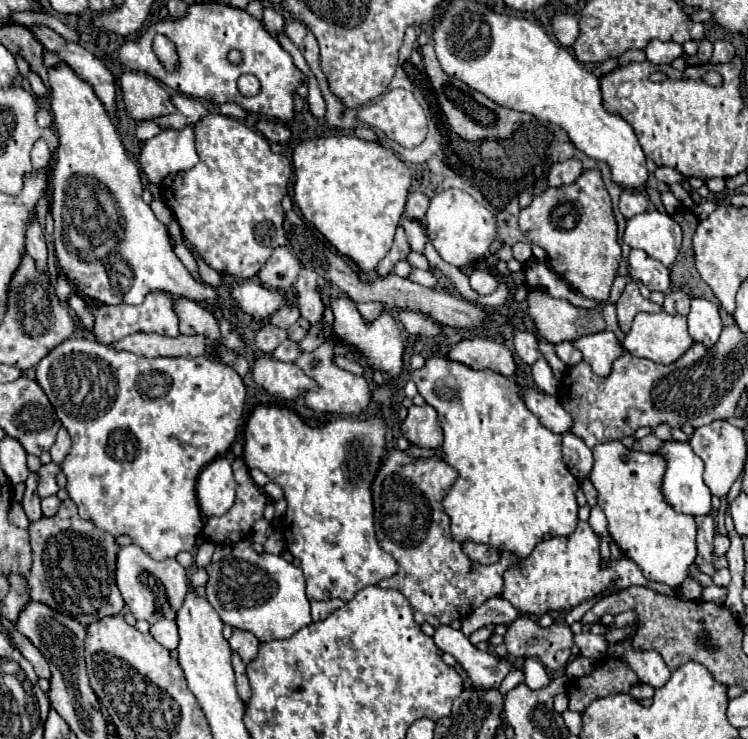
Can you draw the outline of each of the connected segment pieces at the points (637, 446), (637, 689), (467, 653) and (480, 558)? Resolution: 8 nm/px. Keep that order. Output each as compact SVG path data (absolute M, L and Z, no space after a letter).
M650 434L640 440L635 441L632 449L652 453L658 450L662 446L662 440L656 438L653 434Z
M636 684L632 690L630 690L630 696L634 700L644 700L644 698L652 698L654 696L654 688L648 686L648 684Z
M440 626L436 628L432 636L434 644L438 650L452 654L456 662L466 670L466 674L472 680L472 686L476 690L494 690L500 686L504 676L516 668L508 660L498 658L496 654L482 652L476 646L470 644L470 640L460 632L450 626Z
M464 542L462 550L466 552L466 556L470 556L474 562L480 562L480 564L494 564L500 560L498 552L490 546L484 546L484 544L476 544L476 542Z

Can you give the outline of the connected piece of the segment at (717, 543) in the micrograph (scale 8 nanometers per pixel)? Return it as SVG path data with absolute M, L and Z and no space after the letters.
M716 534L716 536L714 536L714 556L716 556L716 558L724 556L724 554L728 552L728 548L730 548L730 538Z

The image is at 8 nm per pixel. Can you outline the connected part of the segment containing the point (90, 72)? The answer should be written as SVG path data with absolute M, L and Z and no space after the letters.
M32 26L34 36L42 42L44 48L58 52L60 58L84 80L92 86L98 100L104 104L108 116L116 122L116 78L110 74L110 70L92 56L86 48L74 42L66 42L62 36L58 36L48 26Z

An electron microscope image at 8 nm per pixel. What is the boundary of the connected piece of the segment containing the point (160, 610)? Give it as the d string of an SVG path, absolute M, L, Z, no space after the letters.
M136 544L122 546L116 556L116 586L136 620L146 620L154 624L162 618L174 620L178 610L184 604L184 596L188 594L188 576L186 570L174 560L168 558L164 562L152 560L144 554Z

